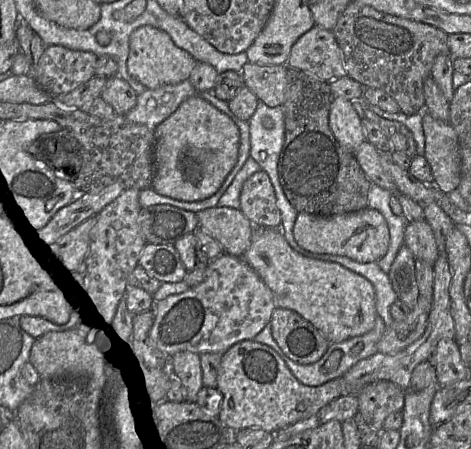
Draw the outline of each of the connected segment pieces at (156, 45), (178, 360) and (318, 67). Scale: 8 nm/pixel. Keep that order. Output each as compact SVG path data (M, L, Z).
M140 26L130 35L127 69L146 89L187 80L196 64L191 54L176 46L169 34L159 28Z
M190 351L174 354L171 370L181 379L187 389L186 401L196 401L198 392L203 387L200 354Z
M314 25L292 45L287 66L330 82L347 75L333 30Z

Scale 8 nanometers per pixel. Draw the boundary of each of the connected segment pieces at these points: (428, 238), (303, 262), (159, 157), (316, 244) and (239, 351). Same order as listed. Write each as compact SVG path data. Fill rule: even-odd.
M425 219L406 224L404 244L411 250L415 259L423 260L434 266L439 249L432 228Z
M254 226L250 247L243 259L257 272L274 296L276 307L297 312L310 322L330 343L338 343L371 331L376 323L376 295L372 283L365 277L336 262L305 257L295 251L285 239L280 227Z
M193 96L154 131L154 175L151 187L159 194L194 202L215 194L235 166L240 132L234 121L203 98Z
M369 207L365 209L323 217L309 213L298 213L293 227L297 244L312 253L346 256L360 263L377 262L388 251L390 234L383 215Z
M253 339L240 341L223 354L218 368L217 389L222 394L218 417L223 424L233 431L257 428L271 433L312 417L338 397L359 392L342 376L320 386L304 385L275 350Z

